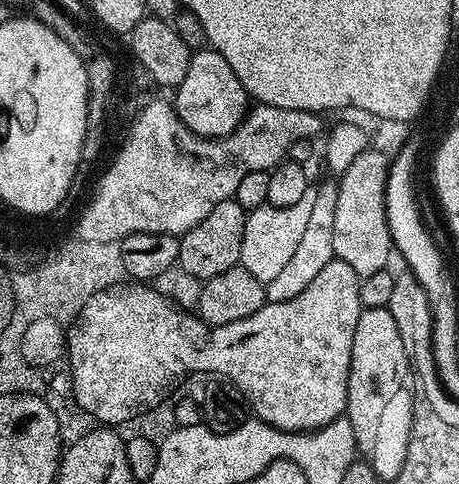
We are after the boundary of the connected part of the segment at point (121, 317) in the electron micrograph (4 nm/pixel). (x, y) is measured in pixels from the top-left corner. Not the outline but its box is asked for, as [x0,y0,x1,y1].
[65,258,365,430]

